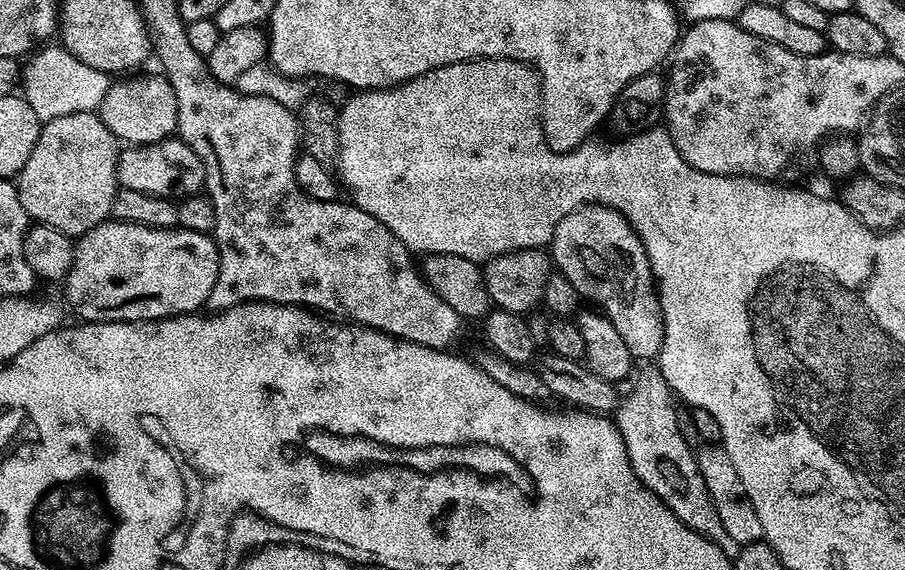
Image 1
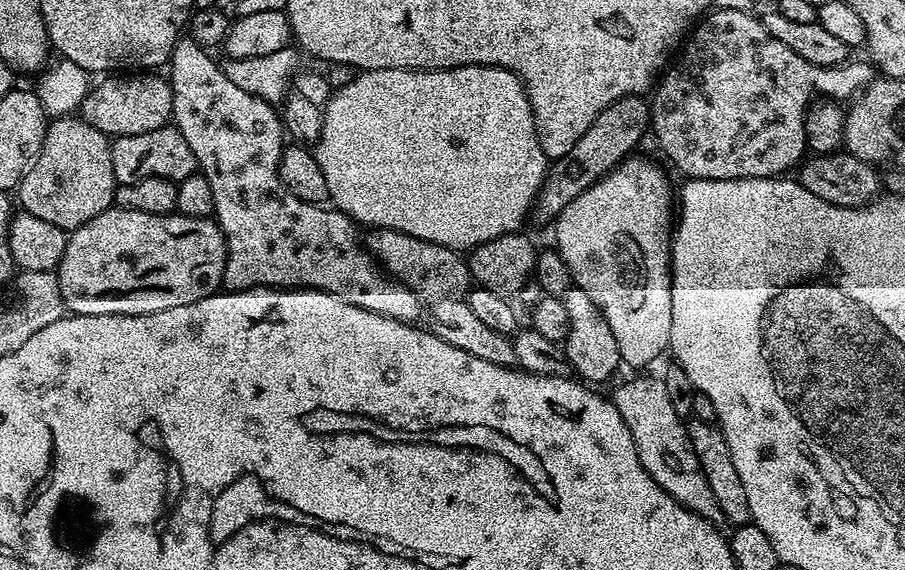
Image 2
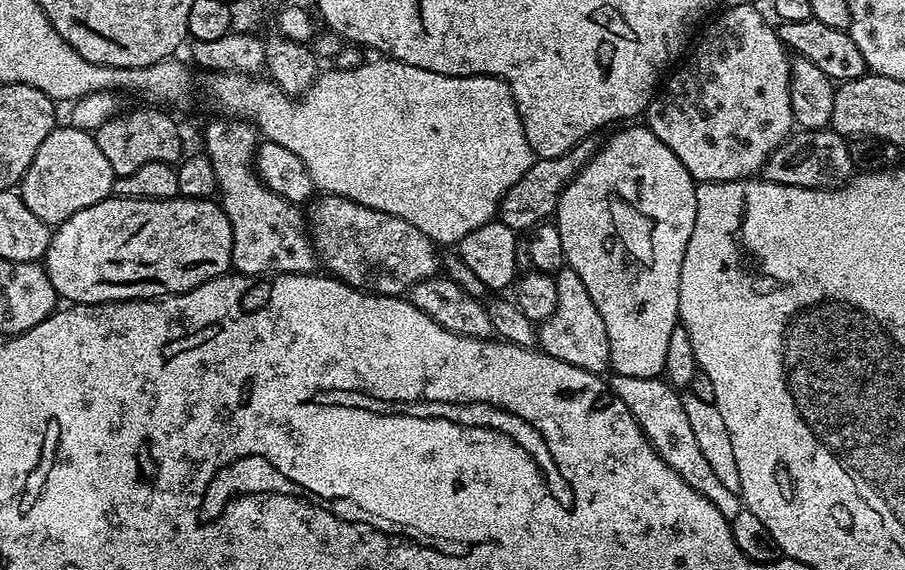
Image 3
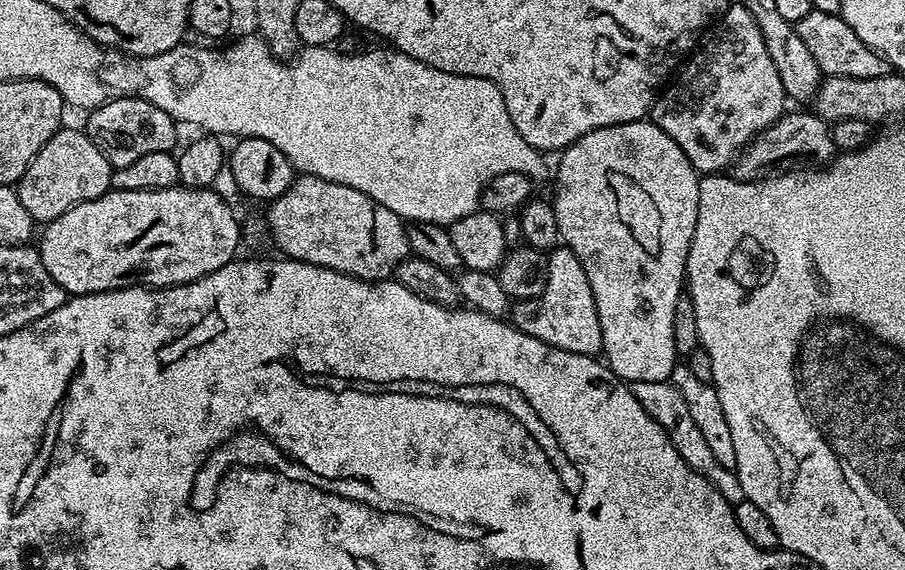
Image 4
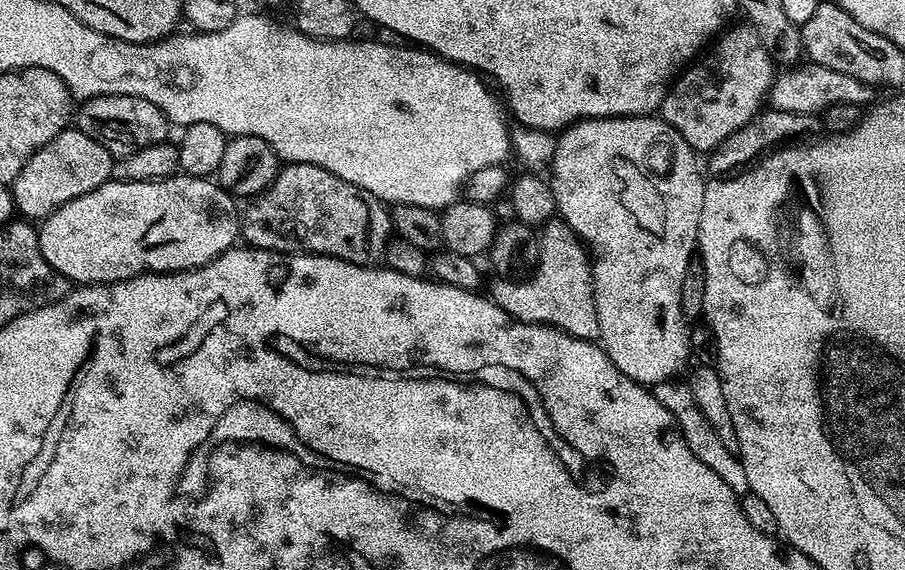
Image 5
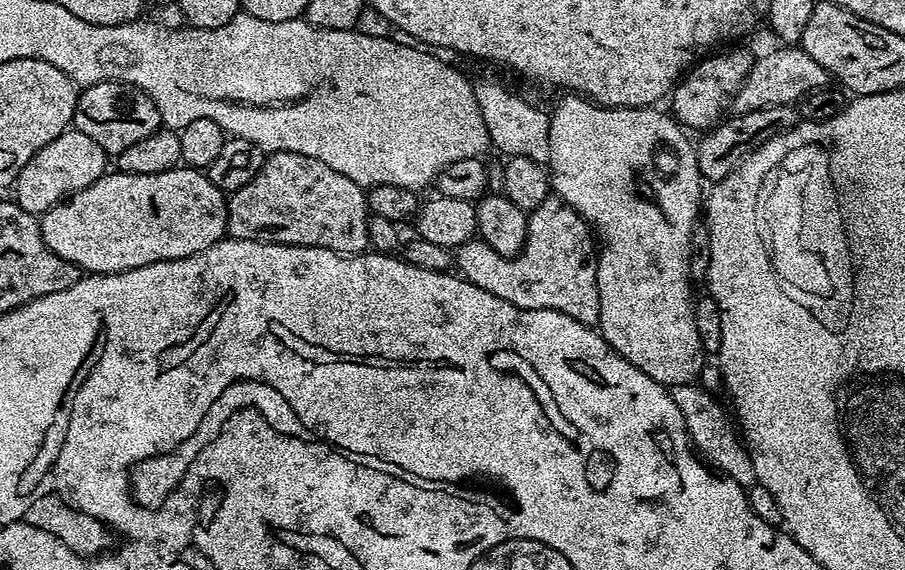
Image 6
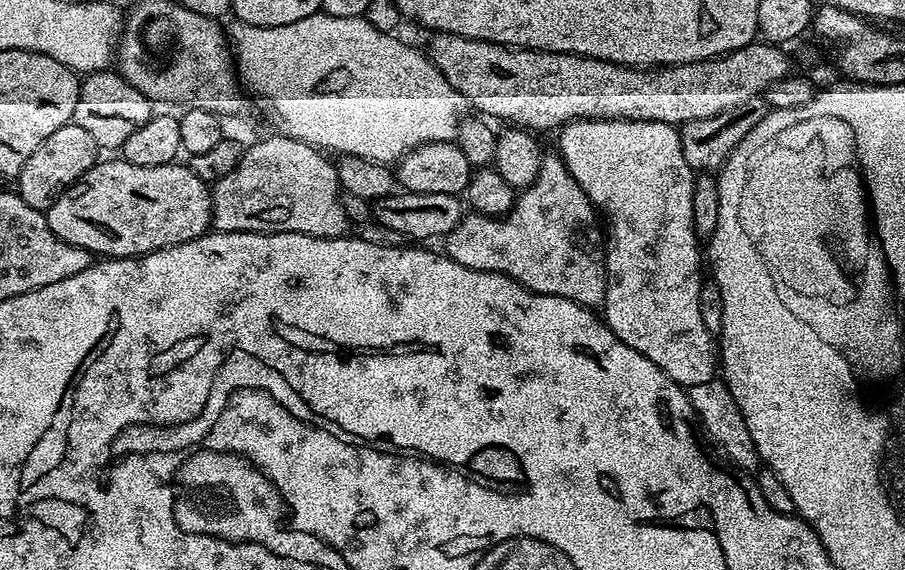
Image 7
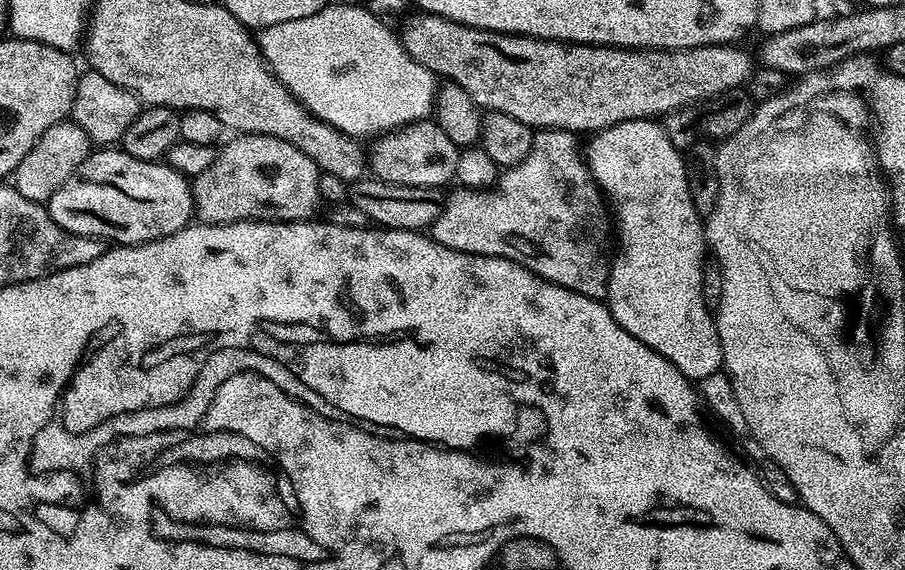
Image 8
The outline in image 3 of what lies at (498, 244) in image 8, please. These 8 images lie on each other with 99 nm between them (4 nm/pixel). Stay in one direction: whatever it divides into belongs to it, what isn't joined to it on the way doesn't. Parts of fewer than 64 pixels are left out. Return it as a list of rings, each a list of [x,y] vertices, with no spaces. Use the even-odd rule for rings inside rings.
[[[561,268],[555,273],[555,278],[558,286],[558,306],[554,306],[554,314],[550,314],[550,318],[539,321],[539,351],[562,362],[570,362],[570,366],[578,366],[587,372],[607,373],[610,368],[610,338],[606,338],[606,322],[602,322],[598,306],[594,306],[586,285],[573,268]]]

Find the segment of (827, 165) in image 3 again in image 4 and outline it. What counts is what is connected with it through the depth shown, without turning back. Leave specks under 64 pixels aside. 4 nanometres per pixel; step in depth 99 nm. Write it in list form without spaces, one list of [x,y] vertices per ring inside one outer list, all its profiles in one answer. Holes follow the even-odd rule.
[[[812,110],[796,111],[800,112],[785,111],[784,115],[780,116],[766,130],[758,133],[740,151],[740,155],[737,156],[730,169],[731,179],[745,182],[765,179],[773,170],[784,166],[779,166],[779,164],[784,164],[787,160],[796,160],[799,156],[809,156],[810,159],[820,163],[817,165],[824,166],[837,155],[838,149],[832,141],[832,129],[829,121],[823,120]]]

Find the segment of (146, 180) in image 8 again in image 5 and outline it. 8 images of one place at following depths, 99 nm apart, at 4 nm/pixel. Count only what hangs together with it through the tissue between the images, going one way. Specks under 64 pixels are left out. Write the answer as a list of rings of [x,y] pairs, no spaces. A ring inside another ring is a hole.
[[[177,174],[168,176],[165,180],[151,180],[150,182],[126,182],[125,180],[109,179],[108,183],[90,190],[90,194],[82,194],[82,198],[74,198],[66,202],[58,210],[54,210],[50,215],[44,217],[39,225],[40,249],[42,258],[50,262],[50,266],[58,274],[62,274],[73,285],[83,286],[85,284],[113,284],[126,278],[141,276],[143,272],[185,272],[190,268],[201,268],[206,262],[221,256],[226,249],[233,247],[240,236],[240,218],[238,204],[232,200],[225,189],[221,188],[215,179],[203,176],[185,176]]]

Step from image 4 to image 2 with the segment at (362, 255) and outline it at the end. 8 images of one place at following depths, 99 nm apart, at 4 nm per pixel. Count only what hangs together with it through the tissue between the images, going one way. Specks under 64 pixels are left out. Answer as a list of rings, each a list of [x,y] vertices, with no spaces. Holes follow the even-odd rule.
[[[372,228],[369,233],[366,247],[381,269],[393,280],[411,288],[425,301],[460,298],[469,291],[473,283],[472,273],[468,270],[467,259],[457,249],[419,240],[405,232],[395,232],[392,228]]]

